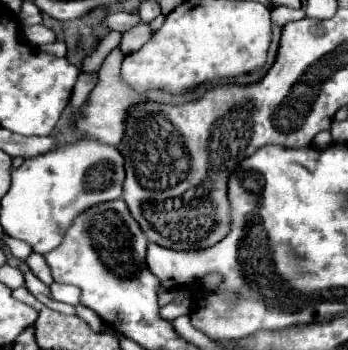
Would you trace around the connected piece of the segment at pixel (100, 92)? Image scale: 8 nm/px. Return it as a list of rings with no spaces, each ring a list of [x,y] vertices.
[[[115,47],[107,59],[103,61],[103,67],[99,69],[99,83],[95,85],[95,89],[91,91],[89,95],[89,107],[83,111],[83,117],[75,123],[75,127],[79,129],[79,133],[83,137],[95,137],[97,141],[103,141],[103,143],[109,143],[109,145],[119,145],[125,137],[125,121],[127,121],[127,115],[129,115],[129,109],[133,105],[139,105],[139,103],[145,103],[147,97],[145,95],[139,95],[135,93],[119,75],[119,69],[117,65],[121,65],[123,61],[123,51],[119,47]]]

